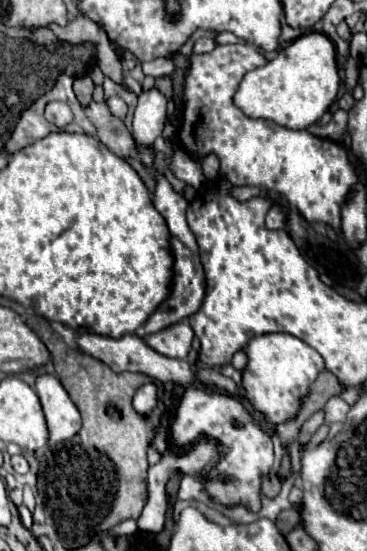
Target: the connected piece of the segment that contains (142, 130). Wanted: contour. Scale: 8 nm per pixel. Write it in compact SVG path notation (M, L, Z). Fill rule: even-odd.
M158 88L144 90L138 96L138 106L132 122L132 138L138 142L138 156L144 166L152 164L150 146L160 136L166 122L166 96Z

